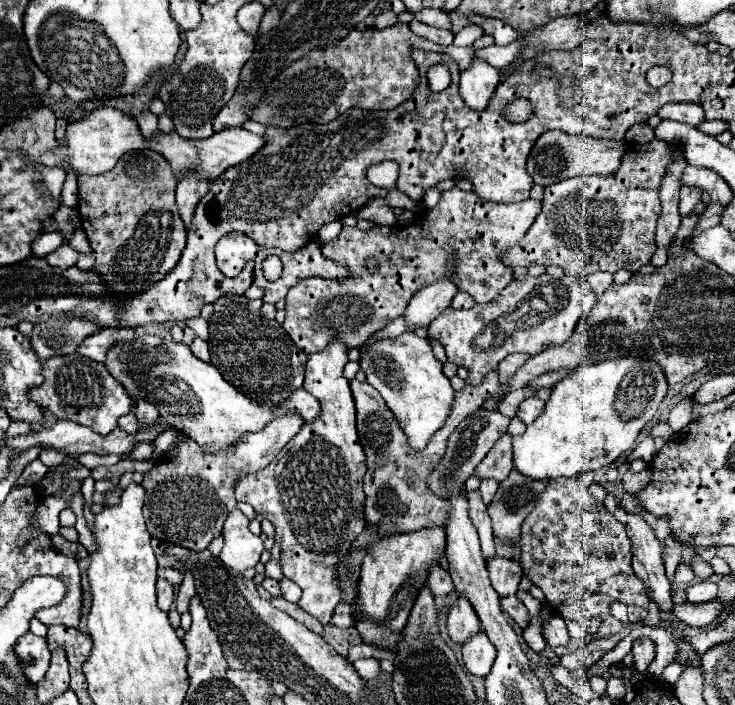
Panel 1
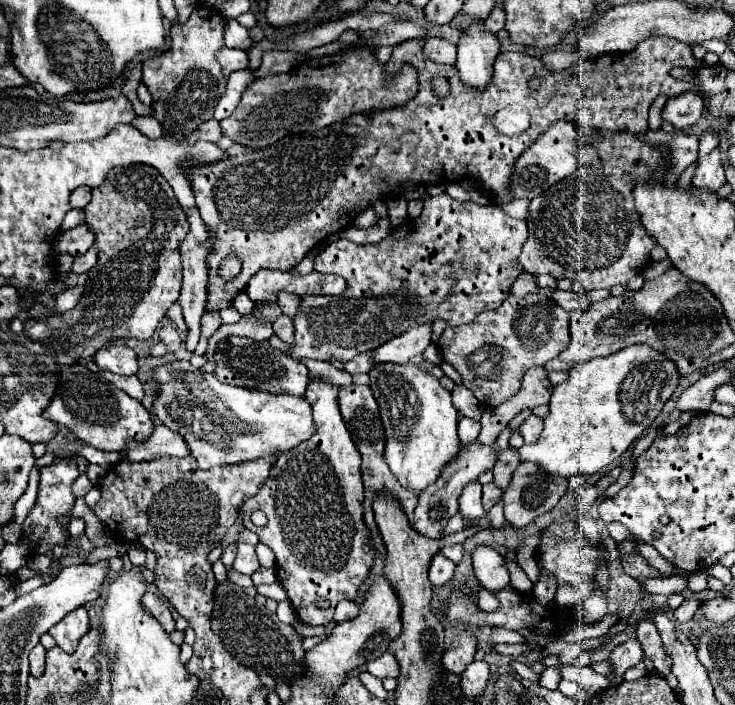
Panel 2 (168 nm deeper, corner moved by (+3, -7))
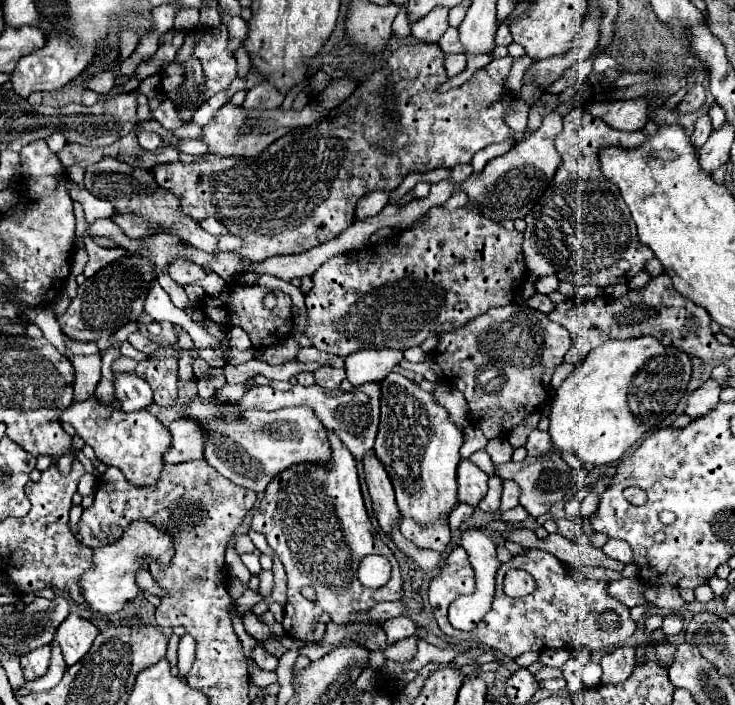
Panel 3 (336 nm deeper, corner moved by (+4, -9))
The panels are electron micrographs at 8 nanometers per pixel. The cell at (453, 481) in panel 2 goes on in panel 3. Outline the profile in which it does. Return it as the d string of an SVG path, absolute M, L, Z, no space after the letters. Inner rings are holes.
M402 520L400 532L404 534L404 538L408 538L412 544L424 550L442 552L450 542L450 528L446 520L438 520L436 524L430 526L420 526L414 520Z

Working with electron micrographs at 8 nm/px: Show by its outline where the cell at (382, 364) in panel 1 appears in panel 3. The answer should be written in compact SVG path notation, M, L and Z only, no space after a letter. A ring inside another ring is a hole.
M392 372L386 380L380 382L380 386L382 386L382 416L380 416L380 428L378 428L374 452L384 464L392 480L400 516L412 518L418 524L432 524L442 516L448 516L458 504L456 468L460 462L458 450L462 446L462 432L450 422L448 412L434 402L430 392L422 392L416 382L404 378L402 374Z

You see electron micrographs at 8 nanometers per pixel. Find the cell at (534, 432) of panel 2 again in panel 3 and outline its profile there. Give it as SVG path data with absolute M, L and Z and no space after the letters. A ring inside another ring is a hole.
M532 430L526 442L526 450L528 456L542 456L548 454L552 448L552 438L548 436L548 432L540 432L540 430Z

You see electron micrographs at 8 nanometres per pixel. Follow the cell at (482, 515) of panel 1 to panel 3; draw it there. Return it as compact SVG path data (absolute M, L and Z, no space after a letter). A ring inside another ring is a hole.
M460 460L456 478L458 478L458 500L468 502L472 506L478 506L478 502L486 494L488 474L482 472L470 460Z

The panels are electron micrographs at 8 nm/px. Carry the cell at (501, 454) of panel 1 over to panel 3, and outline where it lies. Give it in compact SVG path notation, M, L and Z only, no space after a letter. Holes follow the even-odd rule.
M504 480L504 492L502 492L502 506L500 510L512 510L516 508L520 502L518 502L518 496L520 496L520 488L516 482L510 482L510 480Z

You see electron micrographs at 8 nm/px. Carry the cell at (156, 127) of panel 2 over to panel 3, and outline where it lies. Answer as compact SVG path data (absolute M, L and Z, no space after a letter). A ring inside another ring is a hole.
M140 132L138 134L138 142L140 142L140 146L144 148L144 150L156 150L156 148L160 148L160 144L162 144L162 138L158 136L158 134L154 134L154 132Z

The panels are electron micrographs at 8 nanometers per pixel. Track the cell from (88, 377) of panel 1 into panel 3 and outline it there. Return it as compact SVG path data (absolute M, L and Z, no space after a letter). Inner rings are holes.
M90 398L66 408L60 416L60 422L72 424L78 436L94 448L96 458L106 466L120 468L126 480L134 486L152 486L160 478L164 452L168 452L172 436L168 428L148 410L126 414L122 410L112 410L112 406L102 406L96 398Z

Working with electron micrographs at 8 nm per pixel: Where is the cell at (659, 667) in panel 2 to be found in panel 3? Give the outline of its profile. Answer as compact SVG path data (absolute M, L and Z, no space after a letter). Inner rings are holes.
M659 642L656 646L656 658L661 667L668 669L674 660L676 646L667 642Z

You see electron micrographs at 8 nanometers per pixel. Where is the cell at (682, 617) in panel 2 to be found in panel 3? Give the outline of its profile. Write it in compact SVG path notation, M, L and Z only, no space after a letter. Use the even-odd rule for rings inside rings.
M670 614L664 618L664 624L662 624L662 632L666 636L676 636L682 632L682 616L678 614Z

